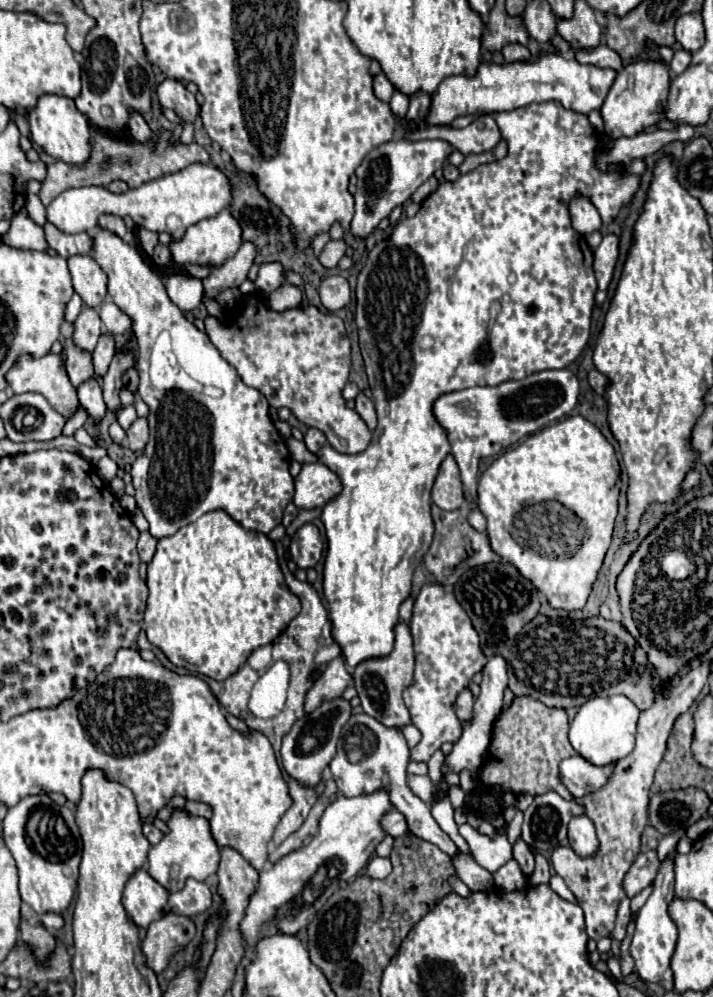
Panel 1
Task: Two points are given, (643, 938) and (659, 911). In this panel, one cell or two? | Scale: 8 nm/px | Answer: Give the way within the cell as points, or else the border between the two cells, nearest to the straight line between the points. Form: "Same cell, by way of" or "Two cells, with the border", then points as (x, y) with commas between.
Same cell, by way of (650, 923)

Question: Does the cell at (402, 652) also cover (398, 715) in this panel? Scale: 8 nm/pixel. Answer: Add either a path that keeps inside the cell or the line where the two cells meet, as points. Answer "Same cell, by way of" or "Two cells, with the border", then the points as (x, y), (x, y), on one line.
Same cell, by way of (394, 680)

